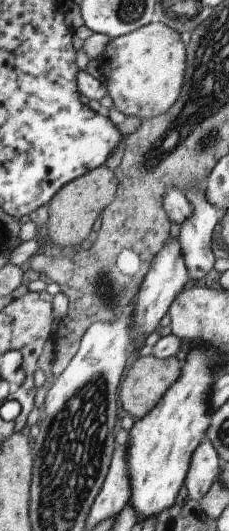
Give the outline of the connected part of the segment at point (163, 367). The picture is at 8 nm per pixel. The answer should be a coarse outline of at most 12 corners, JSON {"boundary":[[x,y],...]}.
{"boundary":[[143,353],[130,365],[117,394],[134,421],[178,379],[174,355]]}

